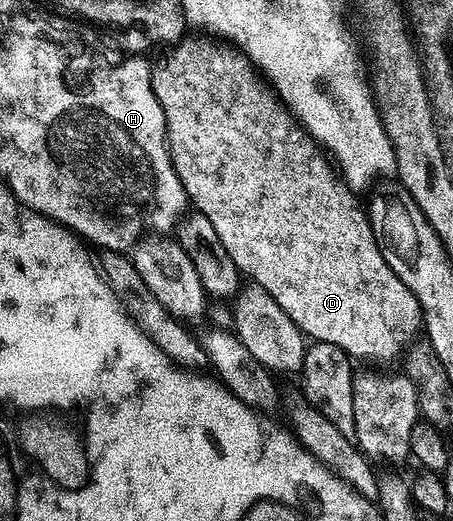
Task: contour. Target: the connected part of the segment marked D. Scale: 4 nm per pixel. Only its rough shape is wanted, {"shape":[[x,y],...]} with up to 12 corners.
{"shape":[[241,48],[150,70],[187,201],[303,336],[423,327],[359,193]]}

